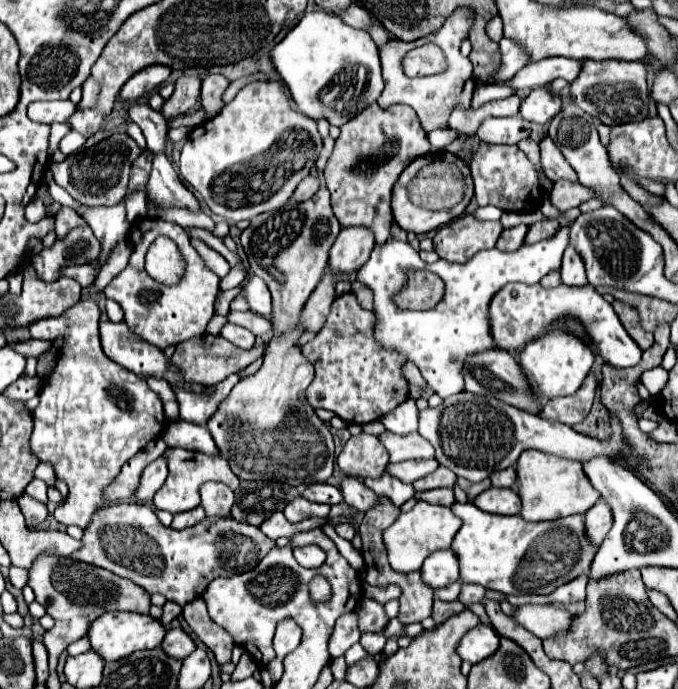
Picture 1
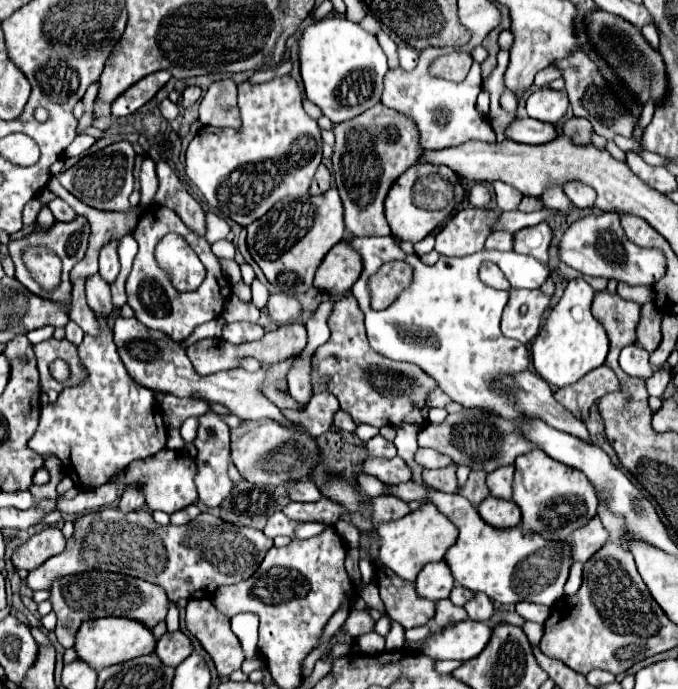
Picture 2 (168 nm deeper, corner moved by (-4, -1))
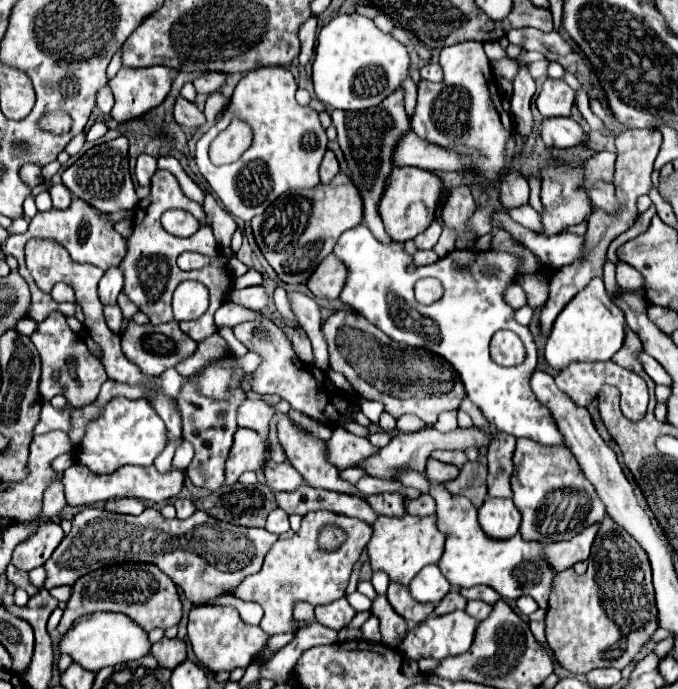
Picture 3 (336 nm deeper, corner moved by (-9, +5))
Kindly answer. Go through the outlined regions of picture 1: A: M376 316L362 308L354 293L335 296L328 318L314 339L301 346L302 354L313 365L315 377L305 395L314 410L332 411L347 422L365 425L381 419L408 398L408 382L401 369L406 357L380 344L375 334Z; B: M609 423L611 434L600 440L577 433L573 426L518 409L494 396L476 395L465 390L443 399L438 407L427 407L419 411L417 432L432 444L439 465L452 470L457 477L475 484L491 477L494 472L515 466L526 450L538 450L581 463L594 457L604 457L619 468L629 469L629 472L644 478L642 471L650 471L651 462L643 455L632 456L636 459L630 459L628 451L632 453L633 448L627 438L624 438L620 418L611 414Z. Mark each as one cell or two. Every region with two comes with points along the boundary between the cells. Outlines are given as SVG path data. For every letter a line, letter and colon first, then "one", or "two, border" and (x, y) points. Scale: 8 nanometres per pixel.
A: one
B: one

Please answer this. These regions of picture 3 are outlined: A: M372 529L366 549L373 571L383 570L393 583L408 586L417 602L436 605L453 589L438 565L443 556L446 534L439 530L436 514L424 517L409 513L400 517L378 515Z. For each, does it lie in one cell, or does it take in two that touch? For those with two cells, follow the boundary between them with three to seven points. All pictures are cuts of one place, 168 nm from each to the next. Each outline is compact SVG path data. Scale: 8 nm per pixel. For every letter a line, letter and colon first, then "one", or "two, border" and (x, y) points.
A: two, border (437, 563), (427, 564), (408, 585)

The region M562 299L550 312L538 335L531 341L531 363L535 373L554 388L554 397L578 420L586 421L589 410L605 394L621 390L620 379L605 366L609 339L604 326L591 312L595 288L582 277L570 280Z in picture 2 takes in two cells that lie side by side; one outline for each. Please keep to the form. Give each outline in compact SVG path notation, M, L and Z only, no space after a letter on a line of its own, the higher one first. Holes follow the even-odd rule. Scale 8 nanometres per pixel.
M582 277L567 283L562 299L552 308L530 346L530 366L554 389L572 385L591 370L605 365L609 352L607 332L591 312L595 288Z
M608 366L591 370L580 381L554 389L558 403L567 408L578 420L586 421L589 410L605 394L621 390L620 379Z

